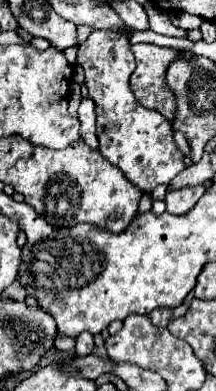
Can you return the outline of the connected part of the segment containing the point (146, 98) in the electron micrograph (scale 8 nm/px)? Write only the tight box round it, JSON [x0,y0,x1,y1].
[131,44,175,120]

